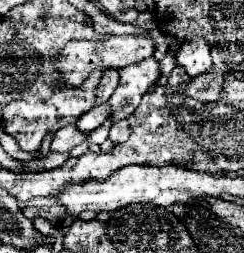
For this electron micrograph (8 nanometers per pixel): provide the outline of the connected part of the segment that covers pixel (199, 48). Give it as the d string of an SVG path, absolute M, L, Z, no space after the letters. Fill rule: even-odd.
M195 37L191 41L183 41L181 49L177 53L177 63L181 67L185 67L185 71L191 77L197 77L201 73L207 73L209 69L213 69L213 61L211 61L211 53L209 53L209 45L203 37Z

